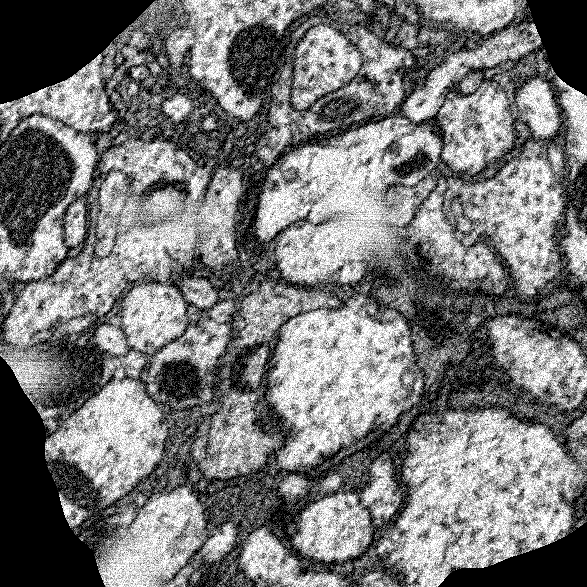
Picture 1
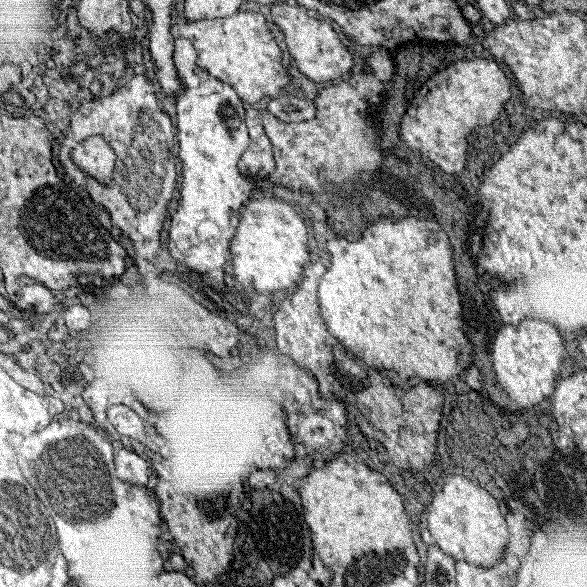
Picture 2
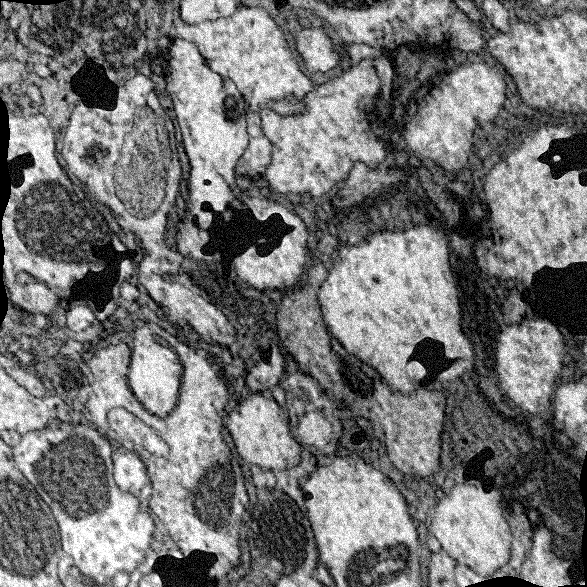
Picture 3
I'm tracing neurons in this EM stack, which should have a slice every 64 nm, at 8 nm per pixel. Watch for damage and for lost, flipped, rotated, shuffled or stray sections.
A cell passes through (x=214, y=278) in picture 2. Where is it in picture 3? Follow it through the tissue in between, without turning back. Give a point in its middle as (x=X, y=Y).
(x=212, y=114)

